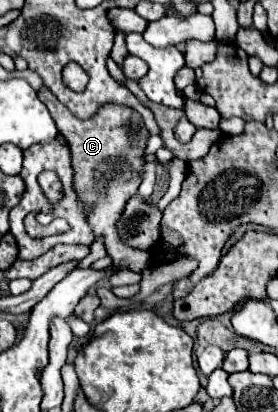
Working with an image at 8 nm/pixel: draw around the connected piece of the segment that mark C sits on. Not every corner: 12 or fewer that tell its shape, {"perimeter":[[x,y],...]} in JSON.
{"perimeter":[[37,91],[73,163],[93,237],[113,263],[135,251],[117,219],[143,181],[149,131],[105,103],[77,119]]}

